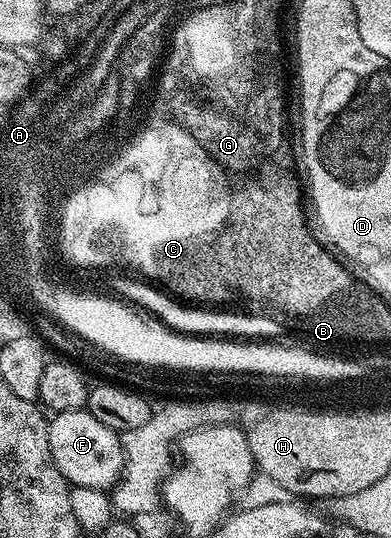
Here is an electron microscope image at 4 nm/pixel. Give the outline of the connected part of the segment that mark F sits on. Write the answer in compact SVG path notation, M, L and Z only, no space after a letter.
M87 408L53 414L48 421L48 447L51 462L60 471L62 480L71 486L110 491L122 478L124 451L119 430L104 427Z

